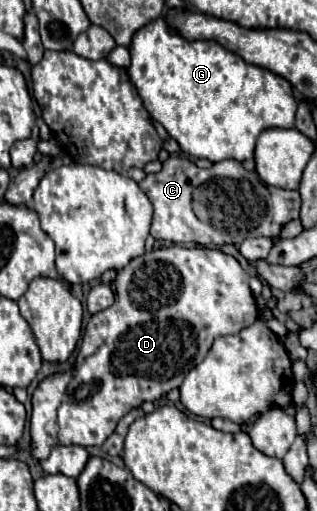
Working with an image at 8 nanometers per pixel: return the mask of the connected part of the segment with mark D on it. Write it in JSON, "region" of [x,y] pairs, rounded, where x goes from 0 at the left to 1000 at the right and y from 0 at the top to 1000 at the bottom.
{"region":[[[539,479],[539,483],[483,487],[470,495],[420,503],[407,511],[407,519],[382,534],[369,534],[369,542],[350,550],[350,566],[363,573],[363,589],[356,589],[356,597],[344,597],[338,605],[300,613],[281,624],[281,632],[268,640],[268,656],[262,656],[256,679],[249,679],[249,691],[237,699],[237,710],[199,730],[167,730],[167,734],[142,738],[117,753],[117,761],[110,761],[104,777],[98,777],[98,793],[104,793],[104,800],[98,800],[98,886],[123,902],[155,890],[155,879],[167,871],[256,871],[256,875],[306,871],[306,875],[319,875],[325,863],[356,847],[356,840],[369,836],[369,828],[375,828],[375,820],[388,812],[401,812],[426,796],[445,796],[451,785],[489,785],[508,773],[533,769],[539,761],[558,761],[577,750],[584,734],[647,703],[672,663],[685,663],[697,656],[741,656],[741,652],[754,652],[760,644],[798,636],[817,624],[817,601],[811,601],[804,581],[798,581],[798,573],[785,566],[785,534],[754,519],[754,511],[741,503],[710,499],[691,487],[666,487],[666,483]]]}

